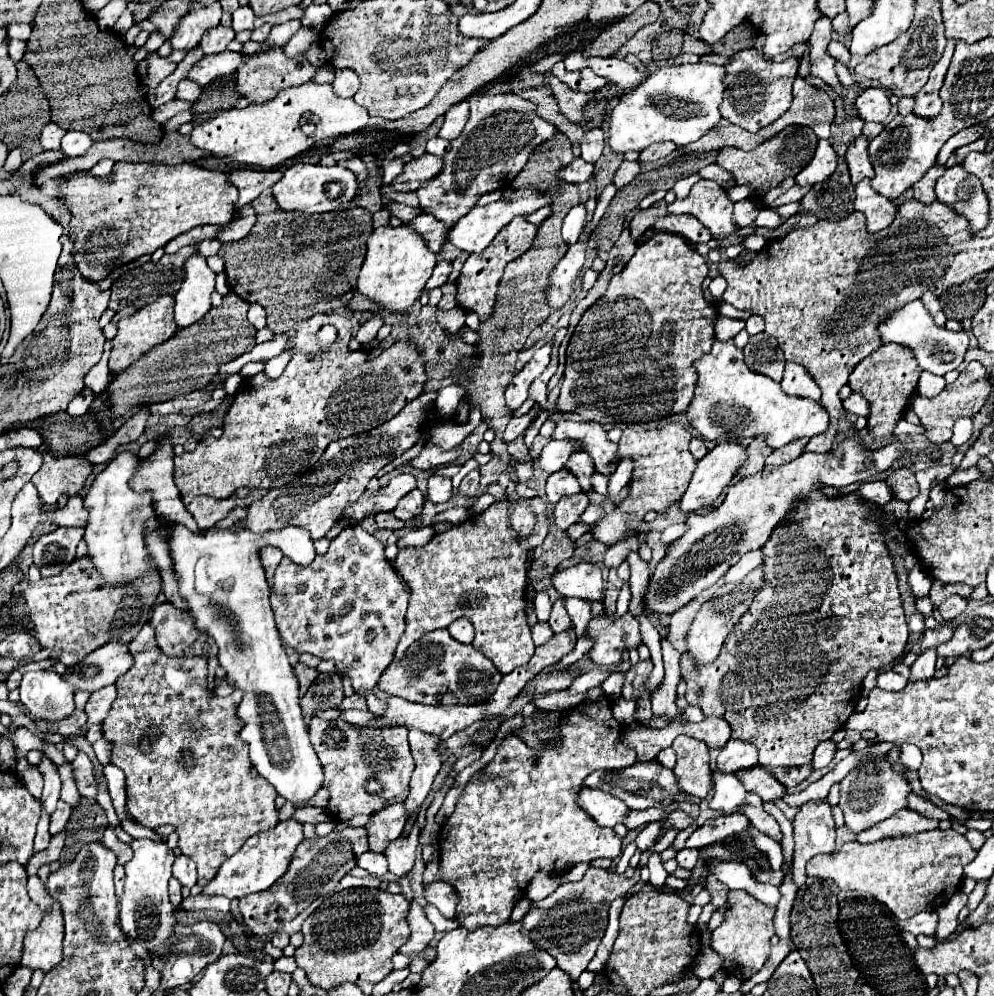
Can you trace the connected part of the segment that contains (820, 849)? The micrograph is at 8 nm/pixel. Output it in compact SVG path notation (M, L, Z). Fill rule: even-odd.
M808 802L800 806L794 818L794 850L792 868L798 872L816 854L832 854L835 849L836 826L828 802Z

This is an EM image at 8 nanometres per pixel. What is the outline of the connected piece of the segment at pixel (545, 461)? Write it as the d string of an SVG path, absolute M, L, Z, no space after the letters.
M550 440L540 450L540 454L538 454L538 458L534 462L536 462L536 466L540 466L542 470L552 474L552 472L560 470L564 466L564 462L568 460L568 456L572 452L576 452L576 450L580 450L580 446L570 442L570 440Z

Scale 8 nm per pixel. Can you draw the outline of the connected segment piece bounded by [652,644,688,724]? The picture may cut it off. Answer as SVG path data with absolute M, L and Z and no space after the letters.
M662 644L662 656L664 656L664 680L662 684L652 692L652 710L654 716L664 718L666 724L688 724L688 720L682 716L682 710L676 706L676 686L680 682L680 652L674 650L670 644Z

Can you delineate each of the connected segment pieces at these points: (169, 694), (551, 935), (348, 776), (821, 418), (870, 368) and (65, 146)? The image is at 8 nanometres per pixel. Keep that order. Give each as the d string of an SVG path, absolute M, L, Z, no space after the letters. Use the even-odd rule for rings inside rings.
M144 624L138 636L130 642L128 650L134 664L122 678L118 678L118 698L102 722L104 738L112 744L110 764L122 768L126 774L126 806L132 818L146 828L172 824L180 836L178 848L196 862L198 886L206 886L218 872L224 858L236 854L240 846L256 832L274 828L278 824L276 792L262 776L252 778L248 744L238 736L242 722L236 716L236 706L242 692L238 690L226 698L216 696L208 700L206 656L170 658L162 654L150 624Z
M640 865L632 878L622 878L602 868L588 868L582 880L560 884L558 890L540 900L540 904L532 904L522 918L522 934L530 936L538 948L552 954L558 962L556 966L576 980L586 970L588 962L596 954L598 944L602 942L608 924L610 902L618 896L624 896L639 880Z
M320 718L310 720L310 742L326 774L322 788L326 788L330 794L328 806L326 806L328 814L338 820L346 820L356 814L374 814L390 804L404 802L408 794L408 780L414 770L414 760L412 760L410 746L408 746L408 728L398 728L398 726L396 728L370 728L370 726L348 724L344 720L334 720L336 724L328 726L328 722L330 720L320 720ZM336 728L342 732L344 740L338 740L338 742L334 740L332 730Z
M714 340L712 350L698 358L694 368L698 372L698 382L686 410L686 420L704 440L742 442L762 436L770 448L782 448L792 440L802 436L812 438L828 428L828 412L822 410L820 402L788 396L778 382L752 372L744 364L742 350L736 348L732 340Z
M894 342L880 346L874 350L868 358L858 362L858 366L852 370L848 378L848 386L852 392L862 394L868 400L870 414L866 416L866 430L870 436L882 440L882 438L892 438L894 428L898 420L904 416L904 410L908 410L912 394L916 392L916 382L922 374L922 368L918 366L914 354L906 350L906 346L898 346Z
M68 132L62 138L62 152L66 156L80 156L88 150L88 146L92 146L92 140L86 132Z

